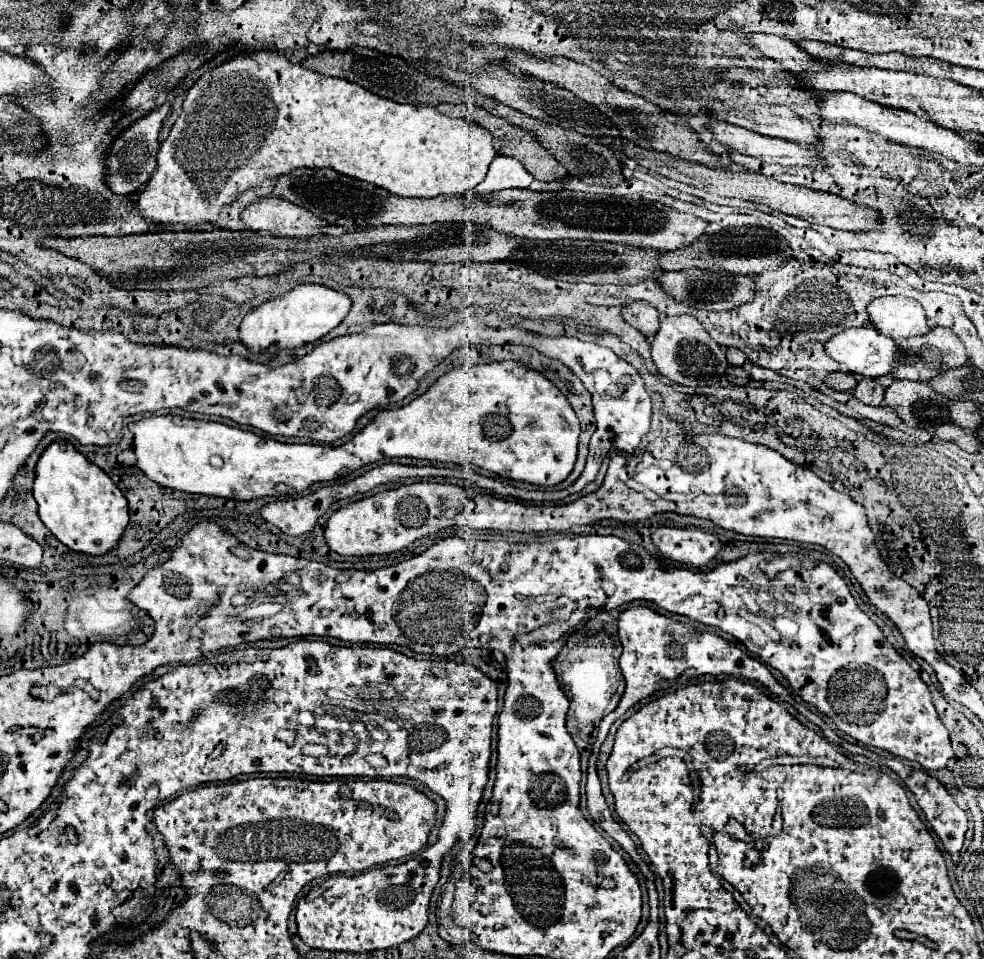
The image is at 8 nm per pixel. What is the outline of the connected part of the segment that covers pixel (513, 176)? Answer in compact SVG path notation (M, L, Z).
M495 156L485 180L471 190L471 196L487 196L507 188L527 188L531 182L533 182L533 176L525 172L519 160L513 160L507 156Z

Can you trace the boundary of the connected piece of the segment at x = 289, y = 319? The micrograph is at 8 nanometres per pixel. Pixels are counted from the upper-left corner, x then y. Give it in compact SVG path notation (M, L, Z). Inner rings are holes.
M301 284L295 290L251 310L239 326L239 340L255 354L257 352L275 354L277 350L283 348L293 350L317 342L325 334L329 334L335 326L341 324L349 308L351 308L351 300L347 294L319 284Z

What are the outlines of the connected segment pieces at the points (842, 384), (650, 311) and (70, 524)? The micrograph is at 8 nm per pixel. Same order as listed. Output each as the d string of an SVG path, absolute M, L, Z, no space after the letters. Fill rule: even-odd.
M833 372L825 378L825 384L837 392L847 392L855 384L855 378L849 376L847 372Z
M631 302L621 310L623 320L645 336L655 336L659 330L659 312L643 302Z
M67 440L49 444L41 454L33 496L39 504L43 524L59 542L79 554L103 556L119 544L129 524L129 508L123 492L109 480L109 476L105 476L105 472L101 472L101 468L91 464Z

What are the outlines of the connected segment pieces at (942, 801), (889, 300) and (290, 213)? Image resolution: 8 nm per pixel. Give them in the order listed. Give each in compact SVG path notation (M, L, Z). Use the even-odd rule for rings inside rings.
M881 758L881 762L887 764L887 766L905 782L905 786L915 794L917 804L919 804L921 810L925 812L927 822L931 824L931 828L935 830L935 834L941 838L945 850L947 850L949 854L959 852L959 850L963 848L963 840L965 840L965 832L967 832L967 814L955 804L953 796L945 790L945 786L943 786L937 778L929 776L927 772L915 770L915 768L907 766L907 764L903 764L899 758Z
M885 296L875 298L867 306L871 326L889 338L909 338L921 336L929 330L925 312L915 300L905 296Z
M273 196L249 206L243 212L243 222L251 230L293 240L309 240L313 236L321 236L323 228L327 226L325 220L307 208Z

